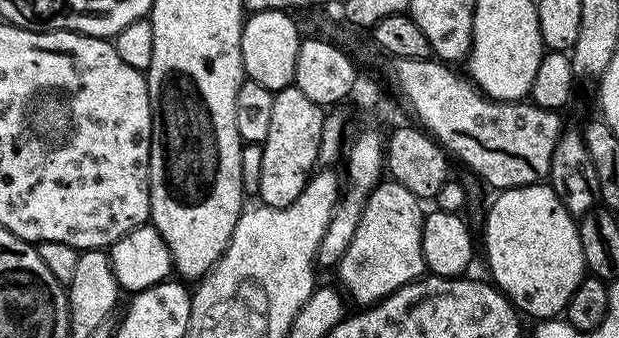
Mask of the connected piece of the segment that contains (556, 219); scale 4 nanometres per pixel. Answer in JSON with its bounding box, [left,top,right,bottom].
[484,184,586,320]

